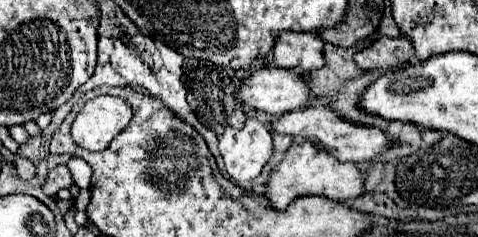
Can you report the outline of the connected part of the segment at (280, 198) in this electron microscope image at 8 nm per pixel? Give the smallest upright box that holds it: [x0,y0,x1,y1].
[265,140,367,208]

